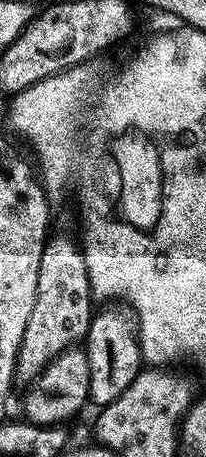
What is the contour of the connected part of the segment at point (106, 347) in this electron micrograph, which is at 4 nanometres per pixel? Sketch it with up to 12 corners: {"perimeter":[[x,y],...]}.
{"perimeter":[[135,311],[89,324],[88,399],[113,404],[144,369]]}

